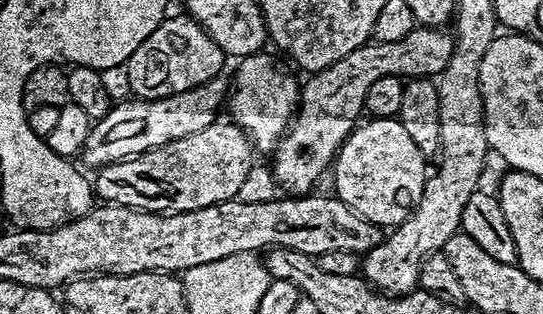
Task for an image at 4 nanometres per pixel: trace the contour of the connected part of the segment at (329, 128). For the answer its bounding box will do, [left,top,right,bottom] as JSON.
[269,26,454,198]

